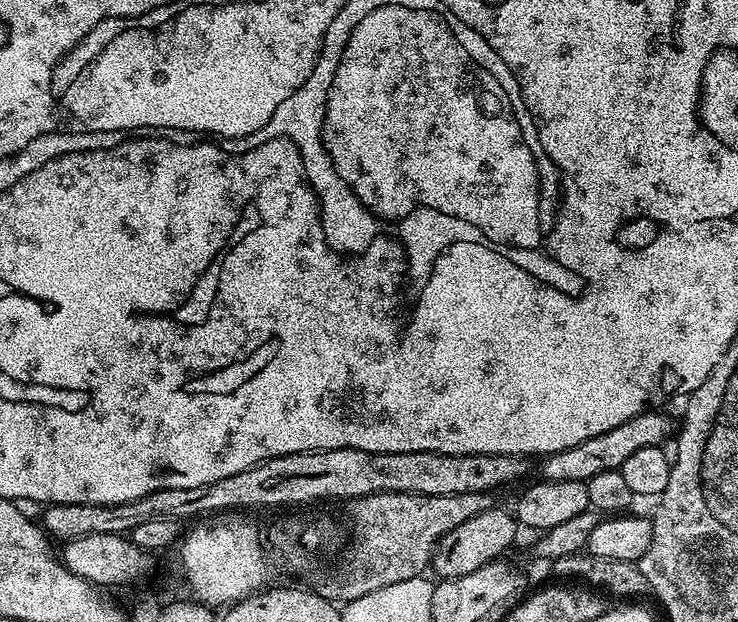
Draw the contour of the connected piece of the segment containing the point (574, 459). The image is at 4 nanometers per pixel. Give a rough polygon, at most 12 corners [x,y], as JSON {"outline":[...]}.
{"outline":[[649,410],[543,457],[545,480],[587,482],[671,437],[664,410]]}

